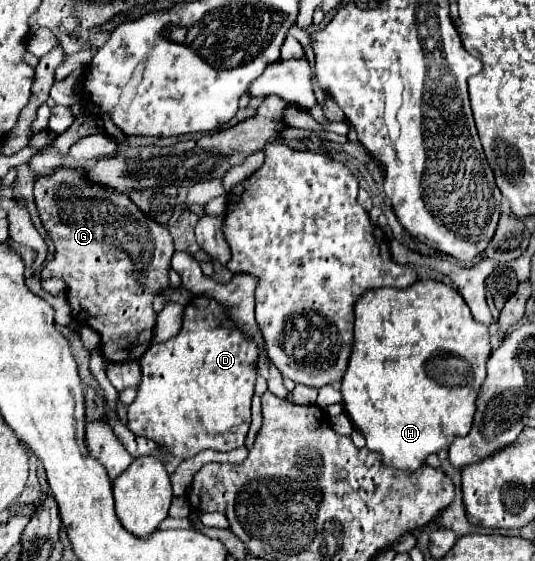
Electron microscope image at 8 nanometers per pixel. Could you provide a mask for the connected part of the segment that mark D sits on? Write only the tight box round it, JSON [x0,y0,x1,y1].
[127,297,259,459]

